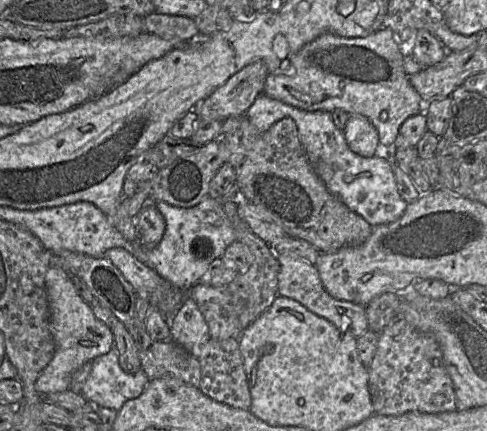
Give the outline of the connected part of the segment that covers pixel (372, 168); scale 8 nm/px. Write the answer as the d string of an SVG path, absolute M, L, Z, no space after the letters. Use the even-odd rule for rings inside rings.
M261 93L247 110L246 117L261 132L283 118L292 118L306 156L328 191L372 227L394 222L405 212L408 203L398 192L391 156L362 157L351 151L344 131L335 126L330 112L302 110Z

